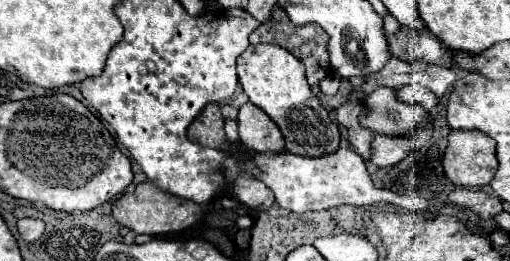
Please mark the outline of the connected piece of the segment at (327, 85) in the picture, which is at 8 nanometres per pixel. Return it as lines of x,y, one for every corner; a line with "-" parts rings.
330,74
330,76
326,76
324,80
320,80
320,84
318,84
318,86
320,86
320,90
322,90
324,94
335,95
336,90
339,89
340,80
342,80
340,76
336,76
336,74

